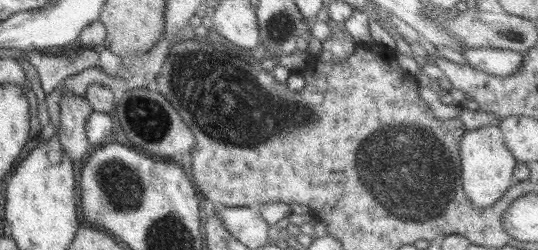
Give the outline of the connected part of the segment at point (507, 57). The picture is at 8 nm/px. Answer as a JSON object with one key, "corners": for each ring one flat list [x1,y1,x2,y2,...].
{"corners":[[463,49,461,51,466,65,495,77,507,77,513,75,522,60,522,55,515,51,501,49]]}

